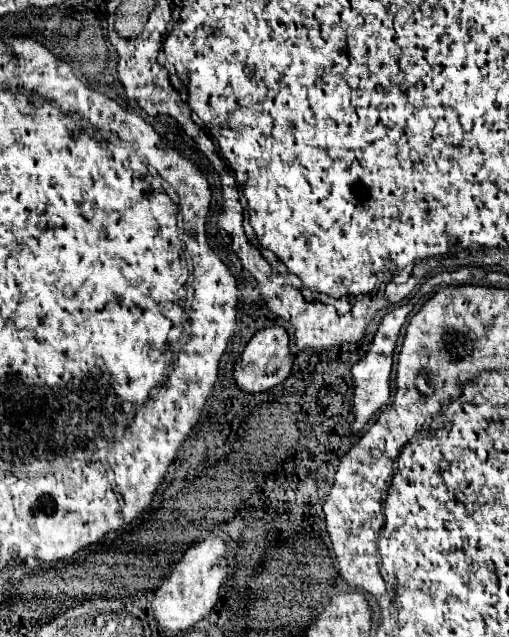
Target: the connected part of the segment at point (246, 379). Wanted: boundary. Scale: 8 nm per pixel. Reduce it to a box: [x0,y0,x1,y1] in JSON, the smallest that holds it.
[234,326,294,394]

